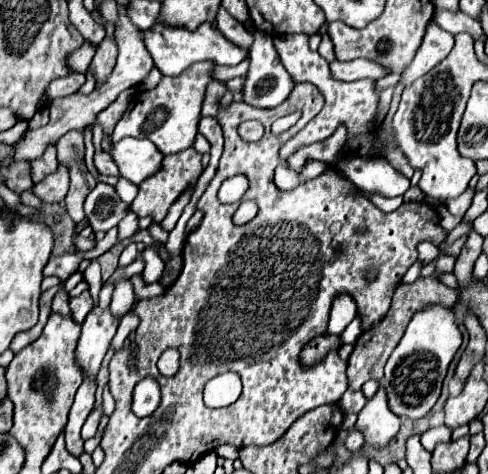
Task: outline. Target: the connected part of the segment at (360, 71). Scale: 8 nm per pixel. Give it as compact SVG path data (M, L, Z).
M353 59L353 61L333 61L331 71L337 79L343 81L357 81L357 79L381 79L389 71L383 71L377 63L371 63L367 59Z

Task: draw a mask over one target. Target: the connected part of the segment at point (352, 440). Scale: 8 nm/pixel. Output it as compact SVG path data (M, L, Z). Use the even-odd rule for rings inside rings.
M353 429L351 433L349 433L349 437L347 437L347 449L351 449L353 453L355 451L359 451L359 447L365 443L365 439L363 439L363 433L359 431L359 429Z

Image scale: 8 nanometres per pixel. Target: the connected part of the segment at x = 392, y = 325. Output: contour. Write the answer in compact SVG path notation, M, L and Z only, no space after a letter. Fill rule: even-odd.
M419 277L417 281L413 283L405 283L405 285L399 285L395 295L393 295L393 301L391 301L390 309L386 317L373 329L361 333L361 337L357 339L355 343L355 349L351 353L347 361L346 375L348 379L348 388L351 391L359 391L363 387L363 383L375 379L380 381L384 377L384 367L390 357L395 345L399 343L411 315L429 305L429 303L439 303L439 305L447 305L447 307L453 307L457 301L457 289L451 289L447 285L443 285L437 277Z

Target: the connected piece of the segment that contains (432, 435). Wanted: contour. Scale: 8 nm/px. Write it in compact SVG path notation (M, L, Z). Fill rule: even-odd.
M445 425L431 428L421 435L421 443L425 449L432 452L439 443L447 443L451 439L451 429Z

